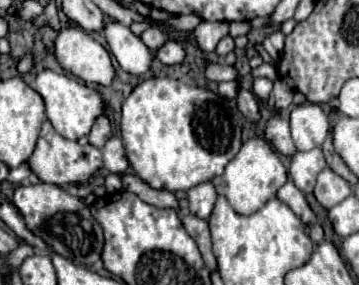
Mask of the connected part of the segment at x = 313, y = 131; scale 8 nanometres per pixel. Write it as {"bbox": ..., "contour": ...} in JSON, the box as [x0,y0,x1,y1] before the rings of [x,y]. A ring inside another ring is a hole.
{"bbox":[290,102,328,150],"contour":[[[306,102],[296,106],[290,114],[290,130],[298,150],[312,150],[322,146],[328,134],[328,116],[320,108],[320,104]]]}

